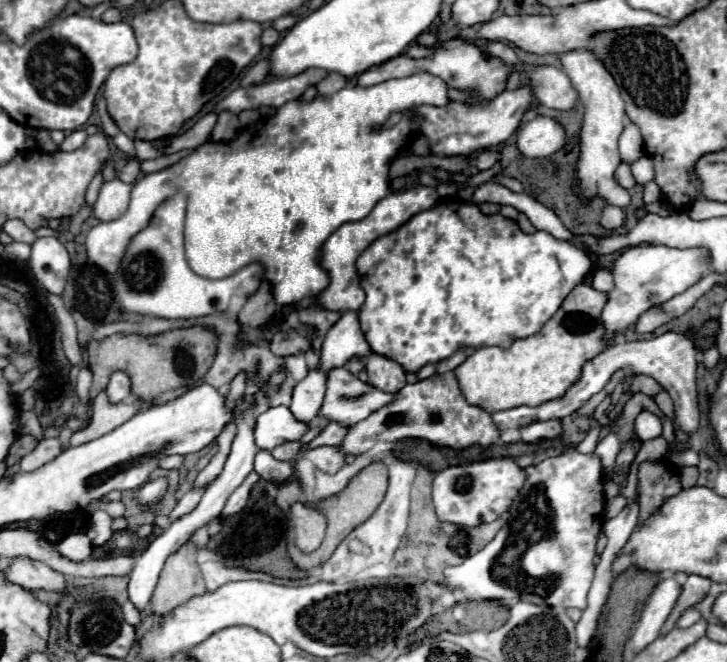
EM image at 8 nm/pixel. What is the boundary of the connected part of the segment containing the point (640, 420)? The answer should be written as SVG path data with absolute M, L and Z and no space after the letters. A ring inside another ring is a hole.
M642 409L636 417L636 435L640 441L650 441L662 435L662 421L648 409Z

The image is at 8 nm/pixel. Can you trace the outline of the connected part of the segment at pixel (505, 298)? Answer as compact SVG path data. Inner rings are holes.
M444 197L440 199L434 207L420 211L418 215L414 215L410 221L406 221L402 227L398 227L396 231L376 239L356 261L356 269L358 269L358 277L360 277L360 287L366 291L366 301L358 311L360 317L360 325L364 331L364 337L370 345L370 349L382 357L388 357L396 363L402 365L402 369L406 373L416 373L420 367L428 365L428 363L438 363L442 359L448 359L450 355L454 355L458 349L478 349L478 347L510 347L516 339L526 339L536 335L544 323L558 311L558 307L562 305L562 301L566 299L566 295L584 281L584 277L592 271L592 261L588 257L588 253L572 243L566 241L558 241L554 239L550 233L546 231L536 231L532 235L524 233L518 223L514 219L508 219L500 213L496 215L484 215L476 205L466 203L458 197Z

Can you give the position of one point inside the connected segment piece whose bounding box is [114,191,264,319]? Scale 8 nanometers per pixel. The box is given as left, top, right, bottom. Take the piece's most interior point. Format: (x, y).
(154, 278)

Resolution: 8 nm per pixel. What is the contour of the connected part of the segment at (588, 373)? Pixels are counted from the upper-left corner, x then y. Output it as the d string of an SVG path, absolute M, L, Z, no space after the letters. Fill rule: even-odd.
M664 333L660 337L652 337L646 341L630 341L630 343L622 341L622 343L616 343L612 347L606 347L594 359L586 361L578 381L562 397L546 401L538 407L522 405L522 407L492 413L492 421L498 427L498 431L506 431L506 429L520 429L520 427L526 427L526 425L536 423L536 421L564 419L564 417L576 413L592 395L602 391L604 385L610 381L610 377L618 369L630 367L634 373L654 377L670 393L670 397L674 401L674 423L678 425L680 431L684 431L686 435L692 435L698 429L698 417L700 417L698 401L696 401L696 365L698 365L696 347L690 339L686 339L680 333Z

